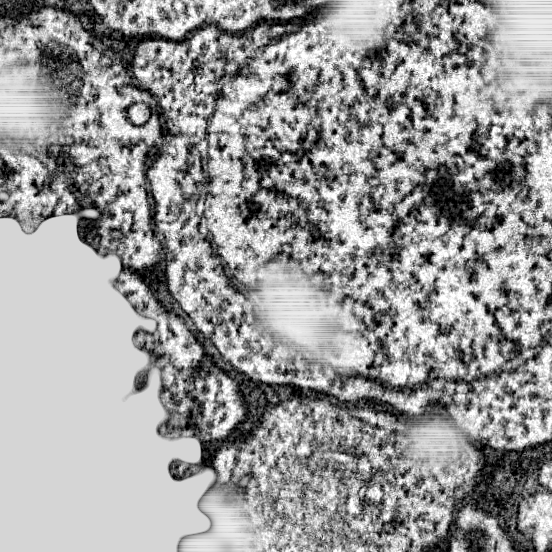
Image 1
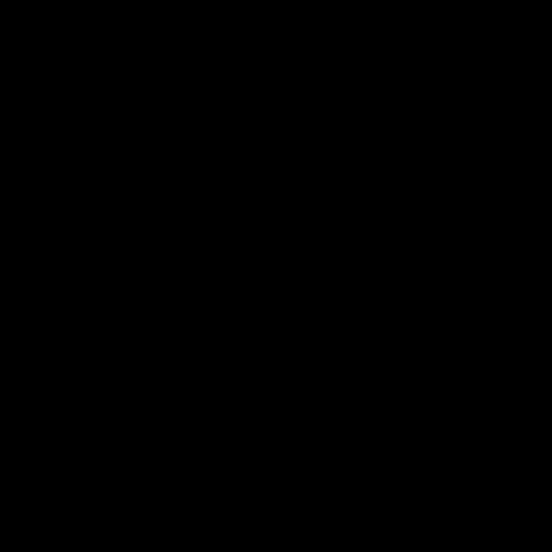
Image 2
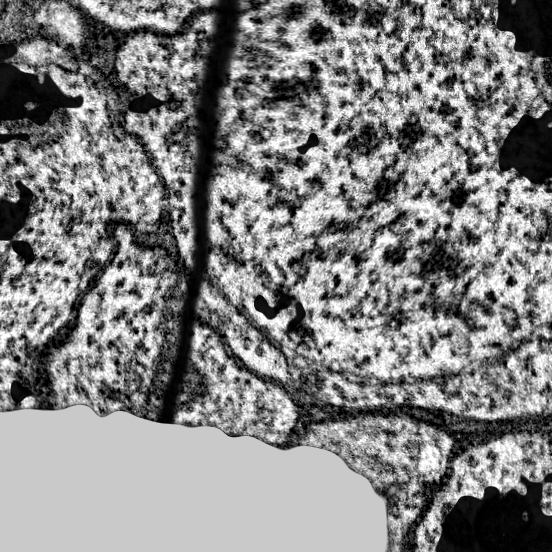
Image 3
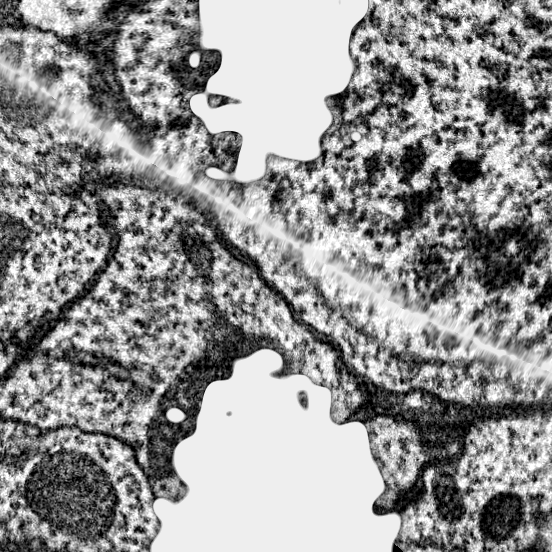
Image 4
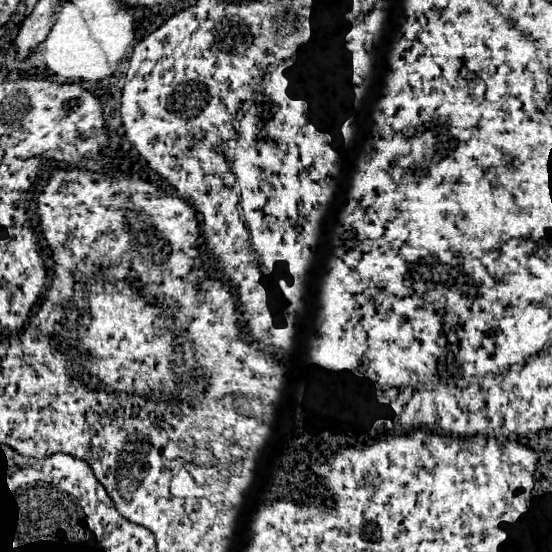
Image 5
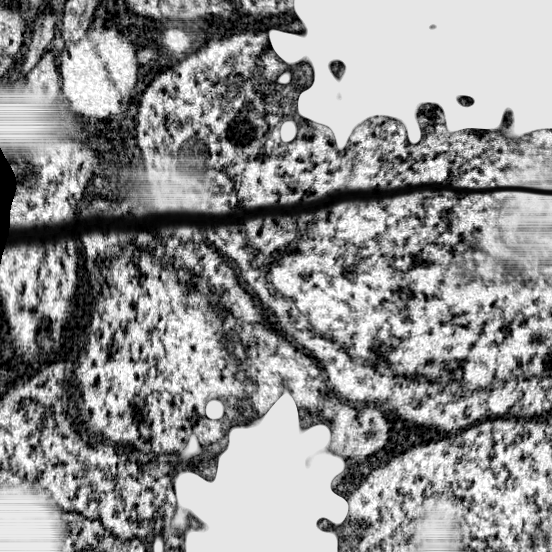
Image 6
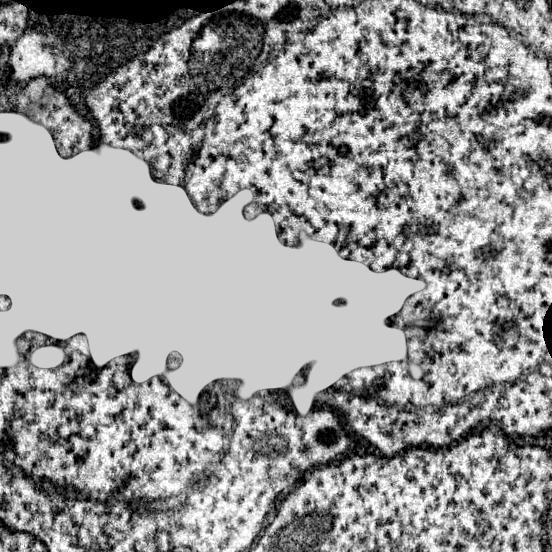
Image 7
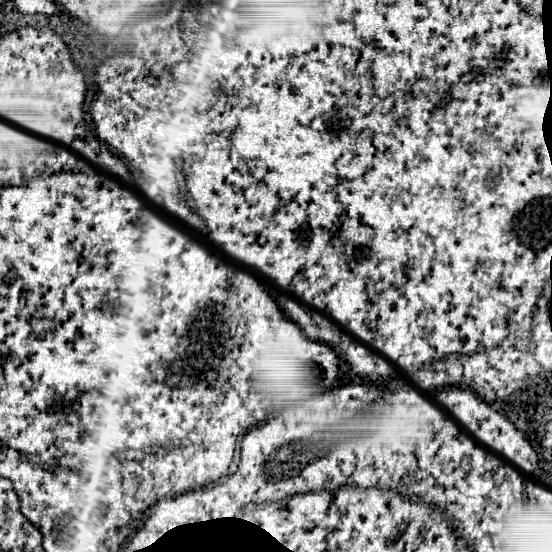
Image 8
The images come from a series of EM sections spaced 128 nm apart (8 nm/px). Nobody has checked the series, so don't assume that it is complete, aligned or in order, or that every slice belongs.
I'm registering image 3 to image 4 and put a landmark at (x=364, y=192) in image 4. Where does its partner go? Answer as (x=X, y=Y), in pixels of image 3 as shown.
(x=319, y=227)

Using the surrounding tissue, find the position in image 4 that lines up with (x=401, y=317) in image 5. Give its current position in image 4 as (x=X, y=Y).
(x=462, y=285)

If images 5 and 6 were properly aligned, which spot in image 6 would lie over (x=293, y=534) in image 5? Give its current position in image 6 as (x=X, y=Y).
(x=380, y=544)

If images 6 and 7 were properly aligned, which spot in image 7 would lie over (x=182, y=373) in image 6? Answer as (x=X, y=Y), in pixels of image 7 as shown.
(x=133, y=389)

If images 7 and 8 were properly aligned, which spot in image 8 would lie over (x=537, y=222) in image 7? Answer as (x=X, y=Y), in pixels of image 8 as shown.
(x=516, y=197)

